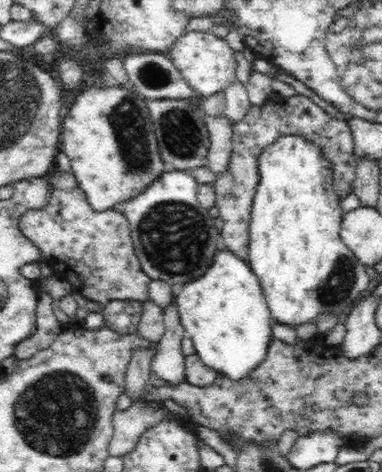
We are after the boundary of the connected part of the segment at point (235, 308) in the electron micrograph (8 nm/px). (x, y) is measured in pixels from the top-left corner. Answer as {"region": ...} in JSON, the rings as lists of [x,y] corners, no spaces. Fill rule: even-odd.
{"region":[[[230,248],[218,250],[214,254],[214,261],[198,278],[181,285],[176,302],[182,326],[193,342],[195,353],[210,368],[218,373],[224,372],[230,378],[241,378],[264,359],[272,336],[271,311],[264,298],[260,280],[253,273],[249,262],[238,257]]]}

